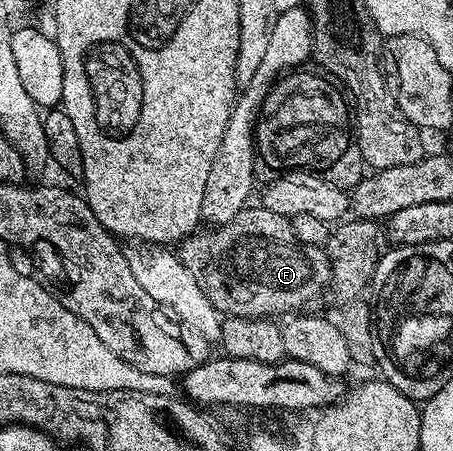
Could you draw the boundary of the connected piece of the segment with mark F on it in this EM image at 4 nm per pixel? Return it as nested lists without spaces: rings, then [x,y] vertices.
[[[263,208],[252,209],[244,209],[225,226],[200,228],[189,234],[178,246],[182,264],[222,316],[267,318],[303,311],[300,309],[307,302],[329,289],[329,255],[321,247],[302,245],[289,219]]]

